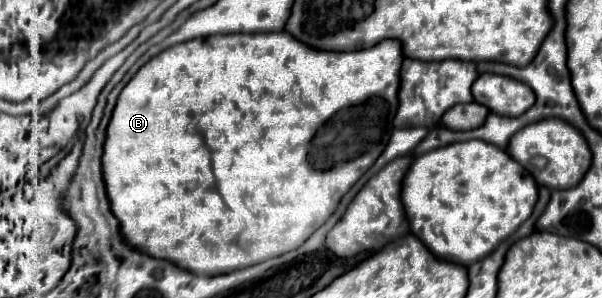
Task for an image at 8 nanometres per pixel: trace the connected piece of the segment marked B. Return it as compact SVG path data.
M285 32L217 34L163 50L121 90L107 126L101 170L109 208L119 220L123 240L147 256L169 260L183 270L203 276L241 270L295 250L335 212L341 196L373 166L387 146L393 130L393 112L397 110L397 68L401 62L403 54L397 40L383 40L357 52L315 52L313 48L303 48L303 44L297 44Z

